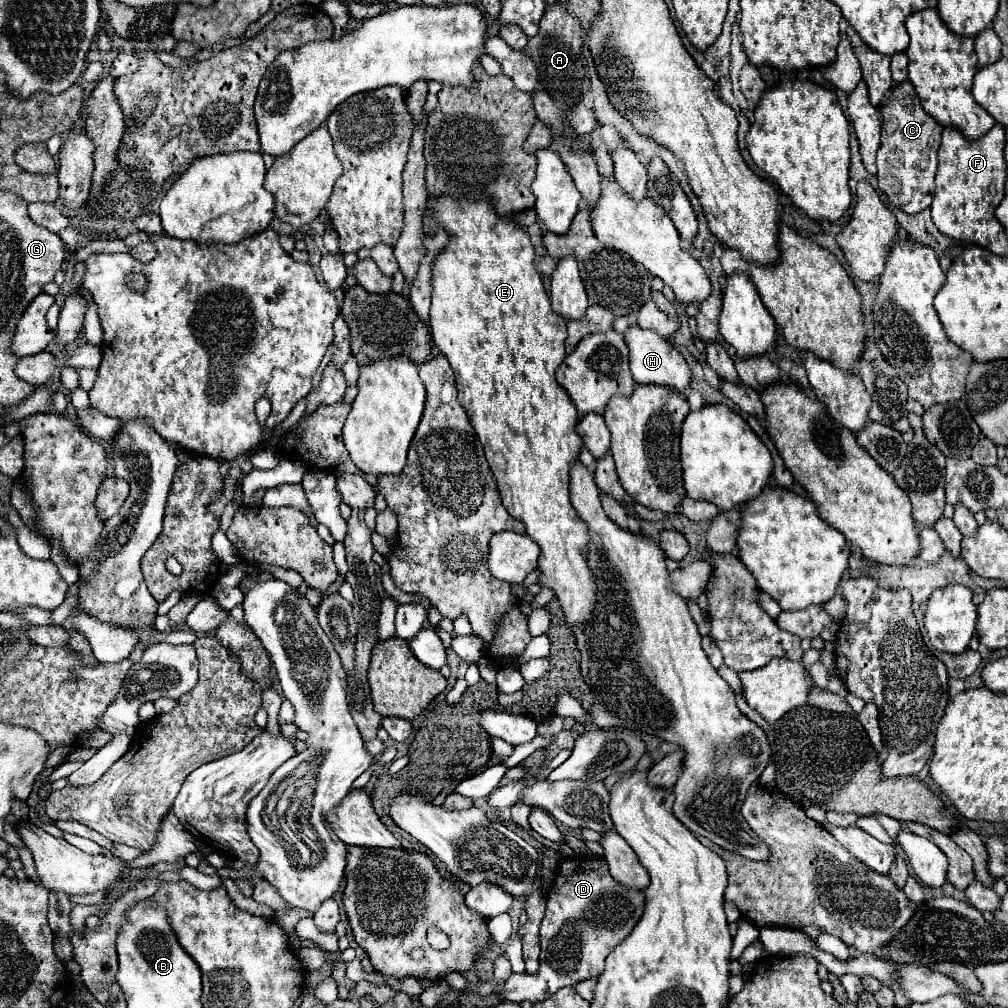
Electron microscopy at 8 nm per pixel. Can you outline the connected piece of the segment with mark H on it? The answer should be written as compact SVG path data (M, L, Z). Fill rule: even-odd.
M629 325L629 329L623 333L625 343L629 347L629 367L633 373L633 379L641 385L655 383L655 385L667 385L675 387L679 393L685 393L689 383L691 383L691 371L689 365L685 363L683 355L673 347L667 339L659 337L655 331L641 329L639 325Z

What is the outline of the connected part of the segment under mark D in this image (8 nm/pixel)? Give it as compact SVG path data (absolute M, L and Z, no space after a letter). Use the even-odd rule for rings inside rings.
M603 857L565 859L559 865L553 887L549 889L549 895L547 895L547 909L545 909L545 917L543 917L541 929L539 929L539 933L541 933L539 969L533 975L513 973L503 985L501 999L503 1001L515 1001L515 1003L521 1003L521 1001L537 1003L537 1001L549 999L561 987L575 985L583 979L599 977L603 973L603 967L605 967L605 957L611 953L611 949L615 949L631 933L631 929L641 919L643 905L645 905L645 893L619 885L611 877L609 867L607 867Z

